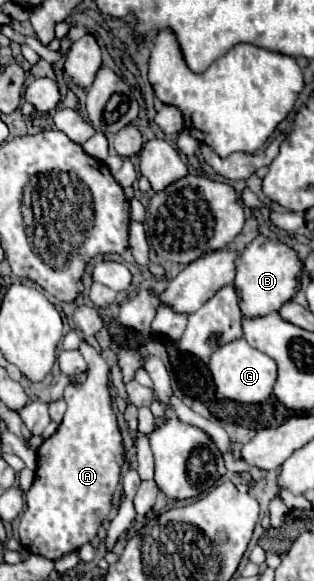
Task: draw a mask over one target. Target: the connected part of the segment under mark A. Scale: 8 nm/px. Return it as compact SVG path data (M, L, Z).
M87 343L79 351L89 365L87 379L65 389L65 417L59 429L37 449L35 481L25 493L25 511L19 523L23 547L53 561L95 537L111 509L111 497L119 485L119 473L125 461L123 439L111 409L109 365Z

